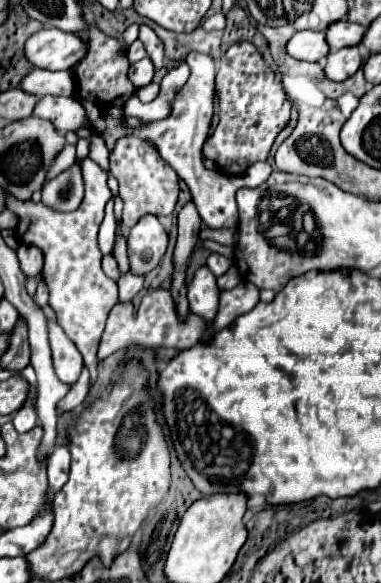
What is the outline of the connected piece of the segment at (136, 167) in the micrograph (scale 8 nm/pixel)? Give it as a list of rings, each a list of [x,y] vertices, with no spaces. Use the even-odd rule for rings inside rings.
[[[131,135],[117,141],[117,147],[109,159],[111,159],[111,175],[119,181],[119,195],[125,203],[123,229],[131,229],[143,215],[169,217],[173,213],[179,195],[179,177],[161,159],[161,155],[157,155],[157,149],[153,149],[143,139]]]

